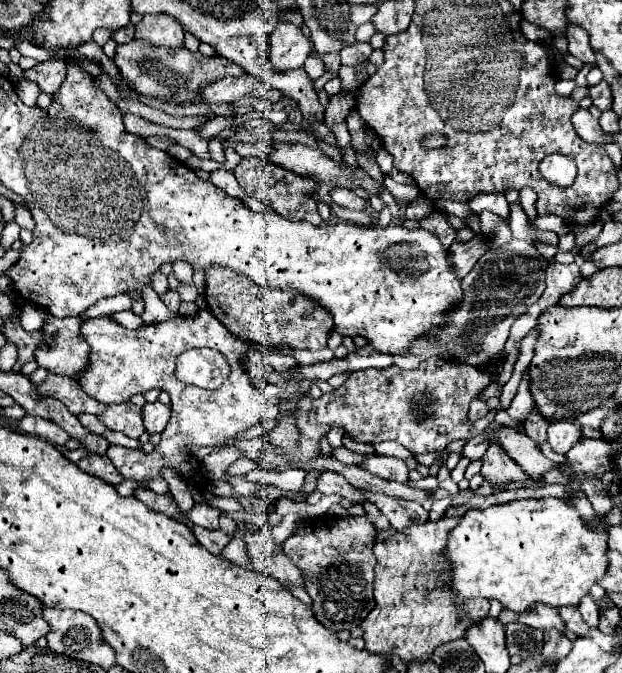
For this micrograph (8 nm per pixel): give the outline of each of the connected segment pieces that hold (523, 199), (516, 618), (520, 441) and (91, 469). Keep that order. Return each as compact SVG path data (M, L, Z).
M524 187L519 191L520 205L528 217L528 224L532 230L536 230L536 226L534 226L534 220L538 218L537 210L535 208L536 199L536 193L528 187Z
M536 604L534 608L528 608L524 612L520 612L520 614L510 614L508 610L502 610L498 620L502 624L508 624L510 620L512 622L524 622L524 624L528 624L532 628L540 628L540 630L555 628L562 633L566 629L564 621L558 614L558 610L552 608L552 606L544 606L544 604Z
M502 428L496 436L490 436L490 442L500 442L500 446L504 446L516 464L530 476L540 476L554 466L554 462L550 462L528 436L514 428Z
M88 454L86 458L82 458L78 462L78 468L82 468L84 472L102 478L108 484L120 484L124 482L124 476L118 474L118 470L112 466L108 456L96 456L96 454Z

